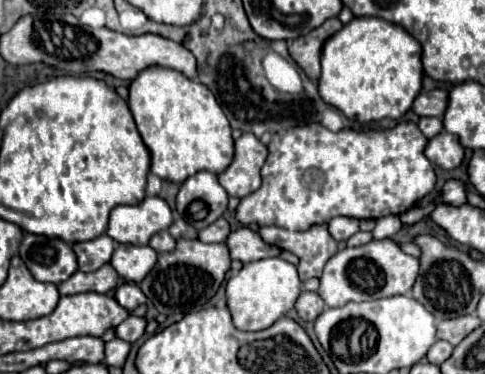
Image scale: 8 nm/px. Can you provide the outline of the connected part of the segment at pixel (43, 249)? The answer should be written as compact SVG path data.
M25 234L19 256L39 282L61 284L77 270L75 252L61 238Z

